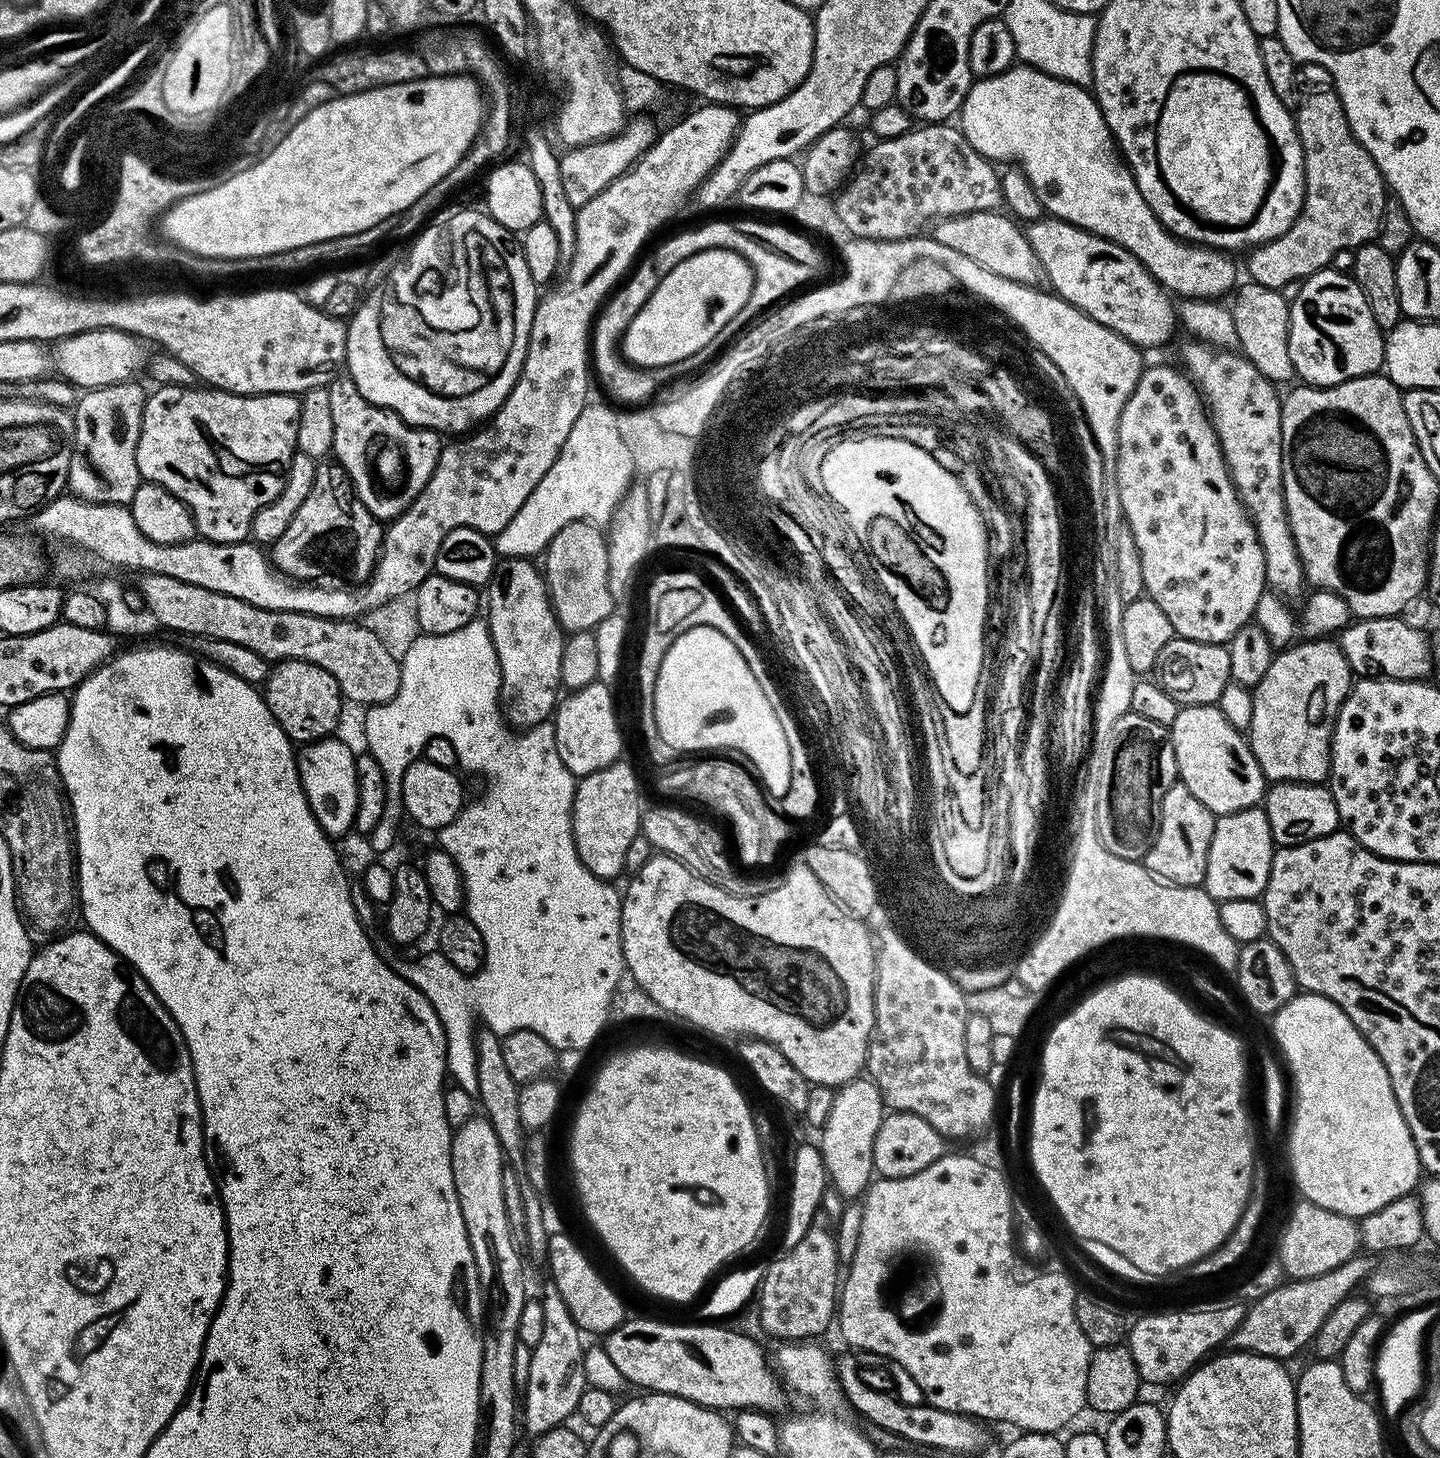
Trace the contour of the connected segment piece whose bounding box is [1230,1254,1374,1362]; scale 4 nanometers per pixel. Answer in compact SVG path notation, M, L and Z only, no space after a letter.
M1357 1254L1342 1262L1342 1266L1326 1270L1326 1274L1305 1280L1289 1279L1280 1284L1278 1290L1270 1290L1270 1294L1251 1301L1232 1336L1231 1347L1237 1352L1252 1352L1255 1356L1268 1356L1271 1360L1288 1362L1291 1356L1298 1355L1307 1344L1309 1347L1315 1341L1322 1322L1330 1318L1330 1310L1334 1310L1338 1302L1353 1295L1365 1283L1374 1271L1371 1259L1371 1255Z

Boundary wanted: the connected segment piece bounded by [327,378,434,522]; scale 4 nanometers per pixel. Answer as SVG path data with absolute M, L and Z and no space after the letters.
M336 378L327 386L330 394L330 411L334 413L334 442L332 452L337 456L339 467L344 469L349 480L352 481L352 489L356 491L356 497L370 510L370 514L381 522L391 522L400 516L412 501L419 496L426 486L428 477L432 475L434 467L433 453L412 452L413 429L405 424L402 417L397 412L392 412L388 408L379 408L372 404L354 386L350 378Z

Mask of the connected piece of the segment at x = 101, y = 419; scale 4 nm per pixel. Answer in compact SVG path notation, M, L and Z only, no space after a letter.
M135 379L118 381L117 384L87 389L74 408L74 444L88 464L100 475L96 488L80 484L77 497L97 504L131 505L142 477L138 470L136 443L140 437L140 418L144 414L146 391Z

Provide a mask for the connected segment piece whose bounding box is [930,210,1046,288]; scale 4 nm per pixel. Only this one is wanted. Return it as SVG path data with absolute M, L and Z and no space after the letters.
M1003 211L971 212L961 216L946 216L935 221L930 236L950 250L958 250L958 254L966 254L970 262L978 262L982 270L990 270L990 274L998 274L1002 278L1010 278L1010 282L1025 284L1028 288L1040 288L1045 283L1042 262L1034 252L1025 231L1009 215Z

